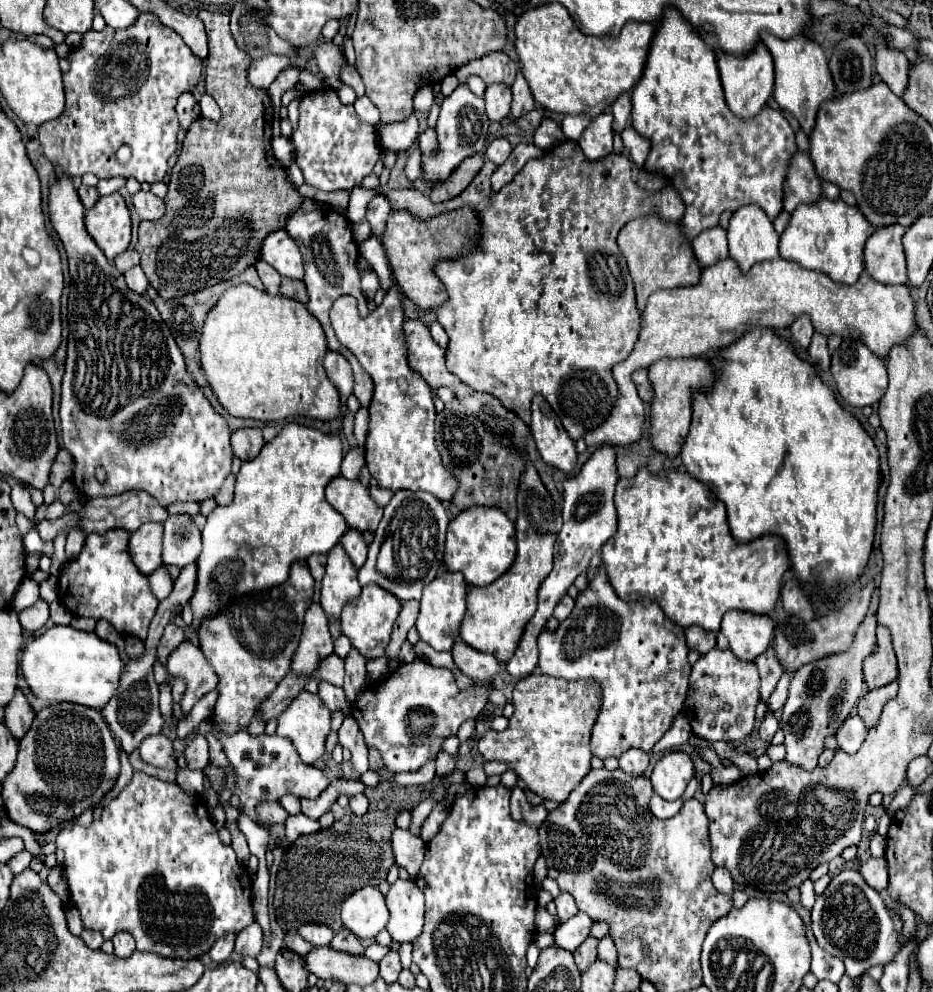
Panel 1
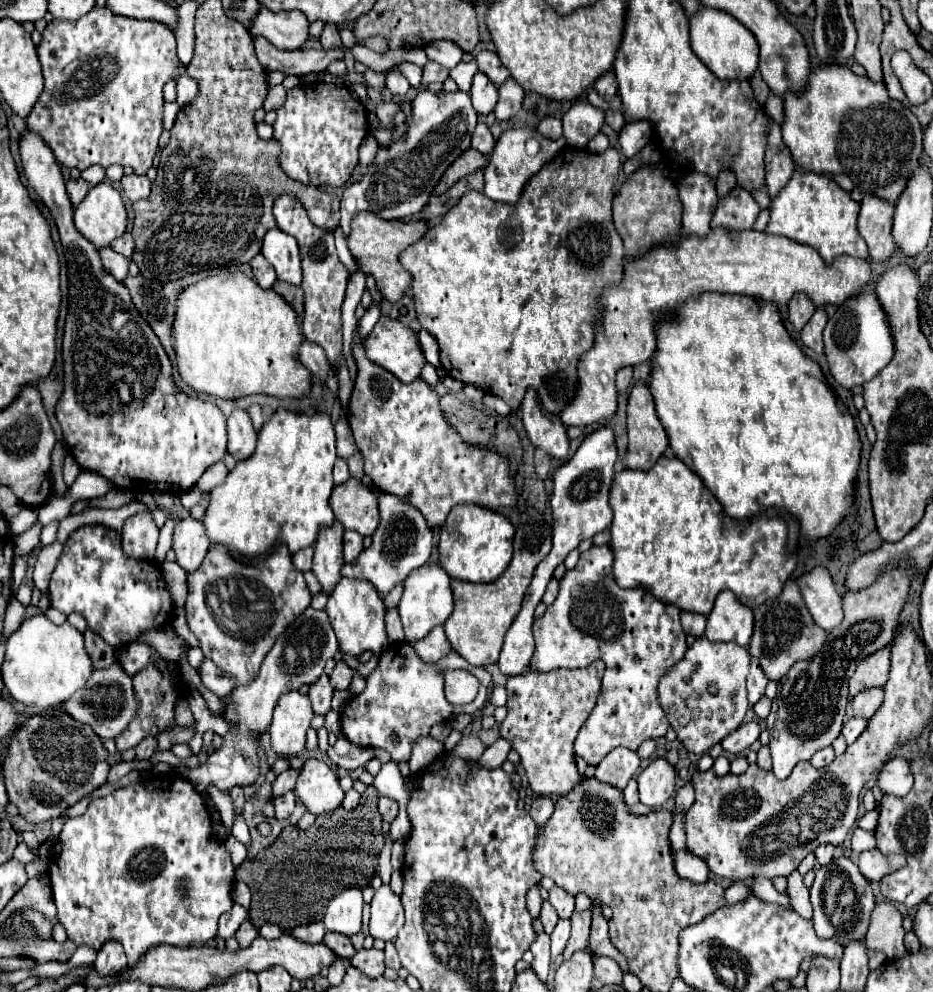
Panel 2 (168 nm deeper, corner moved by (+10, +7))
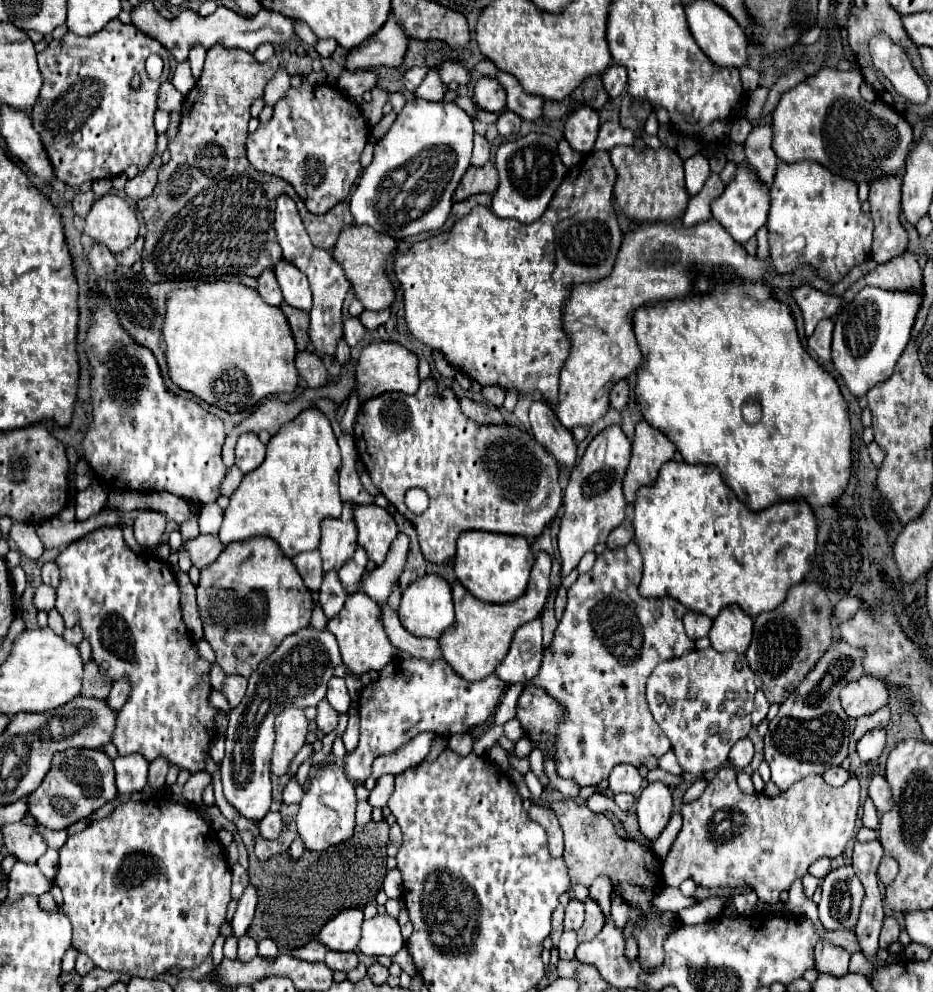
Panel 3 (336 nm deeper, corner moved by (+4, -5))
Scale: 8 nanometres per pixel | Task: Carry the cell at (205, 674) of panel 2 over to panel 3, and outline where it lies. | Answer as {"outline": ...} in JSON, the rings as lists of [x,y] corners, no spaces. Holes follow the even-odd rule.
{"outline":[[[227,676],[223,694],[227,696],[231,708],[239,706],[239,702],[243,700],[245,692],[247,692],[247,678],[243,678],[243,676]]]}

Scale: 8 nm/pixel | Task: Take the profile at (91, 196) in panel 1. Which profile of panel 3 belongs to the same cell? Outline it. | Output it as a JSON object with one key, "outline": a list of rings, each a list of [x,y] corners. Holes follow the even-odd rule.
{"outline":[[[79,192],[79,194],[73,198],[73,210],[75,210],[75,214],[77,214],[77,216],[85,216],[85,214],[91,210],[93,202],[95,202],[95,194],[93,194],[93,192],[85,192],[85,194]]]}

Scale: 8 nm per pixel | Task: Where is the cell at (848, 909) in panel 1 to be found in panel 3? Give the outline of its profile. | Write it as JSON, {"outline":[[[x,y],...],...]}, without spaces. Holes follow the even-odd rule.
{"outline":[[[839,866],[835,870],[831,870],[823,882],[823,898],[819,902],[819,920],[823,924],[825,930],[853,930],[857,926],[857,918],[859,918],[859,906],[863,900],[863,886],[859,882],[859,878],[855,876],[851,866]]]}

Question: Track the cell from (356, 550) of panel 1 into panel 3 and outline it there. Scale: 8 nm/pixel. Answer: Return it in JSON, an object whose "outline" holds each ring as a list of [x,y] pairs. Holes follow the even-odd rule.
{"outline":[[[359,546],[359,548],[355,550],[353,558],[349,558],[349,560],[341,566],[341,570],[339,570],[339,580],[343,582],[347,594],[357,592],[357,584],[359,584],[363,572],[365,572],[365,564],[367,564],[367,554],[365,554],[365,550]]]}

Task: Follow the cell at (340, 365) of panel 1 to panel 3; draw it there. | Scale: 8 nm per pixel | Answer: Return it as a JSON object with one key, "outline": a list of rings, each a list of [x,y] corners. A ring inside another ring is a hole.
{"outline":[[[299,352],[295,358],[295,366],[299,370],[299,376],[307,382],[309,388],[321,388],[327,380],[327,370],[319,356],[313,352]]]}

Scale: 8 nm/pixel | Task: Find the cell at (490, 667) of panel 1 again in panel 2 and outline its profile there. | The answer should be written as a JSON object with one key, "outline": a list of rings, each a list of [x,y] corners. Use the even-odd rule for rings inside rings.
{"outline":[[[435,626],[423,640],[413,644],[415,652],[421,656],[421,660],[425,662],[439,662],[441,658],[445,658],[445,654],[455,652],[453,646],[449,646],[449,640],[445,638],[443,626]]]}

